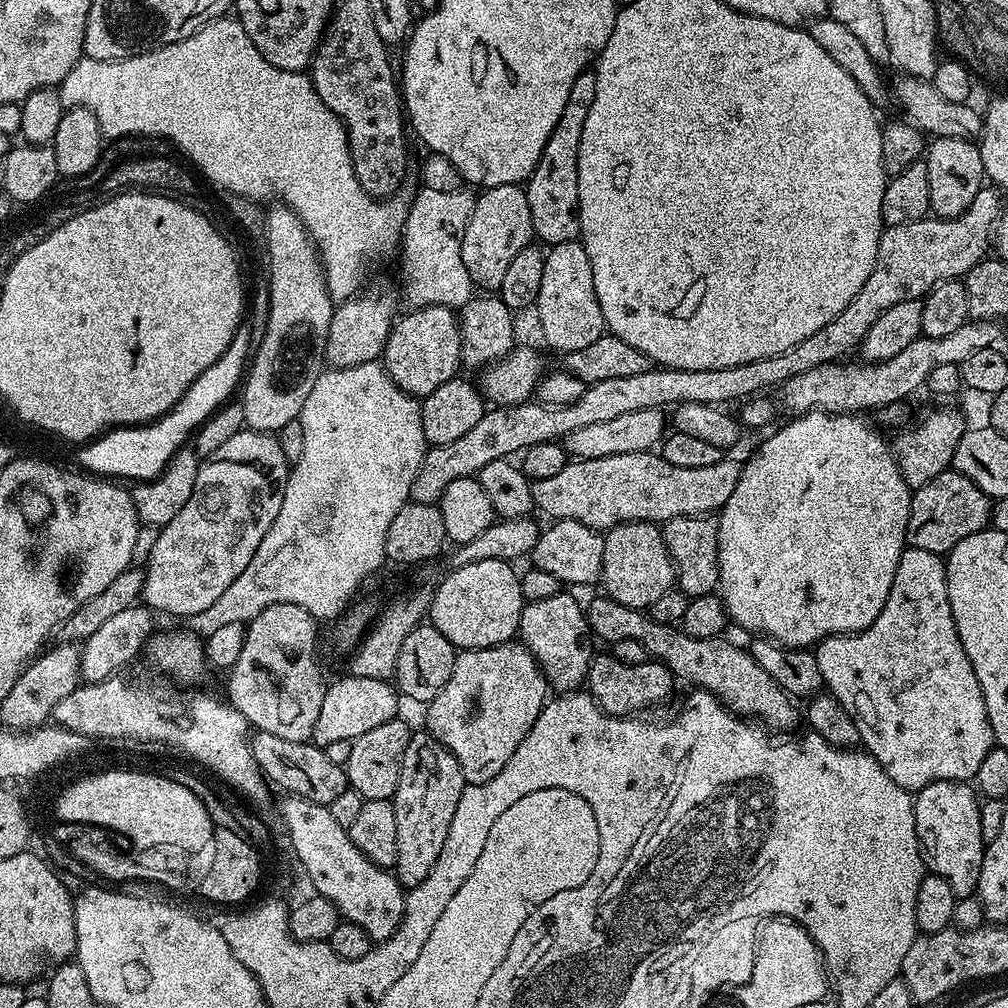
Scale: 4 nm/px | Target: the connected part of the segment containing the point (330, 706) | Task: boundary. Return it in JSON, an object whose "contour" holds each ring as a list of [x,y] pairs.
{"contour":[[[344,674],[341,680],[327,685],[322,698],[322,711],[318,713],[318,722],[314,722],[312,740],[323,746],[330,742],[342,740],[354,741],[366,730],[374,730],[374,726],[382,726],[382,722],[397,719],[402,696],[388,680],[366,678]]]}

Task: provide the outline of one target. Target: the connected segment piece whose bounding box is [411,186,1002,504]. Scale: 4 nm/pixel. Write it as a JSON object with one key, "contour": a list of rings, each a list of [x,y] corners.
{"contour":[[[985,186],[981,188],[979,194],[974,198],[974,202],[970,202],[970,206],[961,216],[953,216],[951,218],[925,218],[915,220],[914,222],[906,222],[905,224],[889,224],[881,231],[880,241],[878,242],[878,254],[876,255],[876,268],[870,274],[870,278],[866,278],[866,286],[862,286],[862,290],[858,290],[858,294],[854,298],[854,302],[850,302],[850,306],[846,306],[846,310],[842,310],[842,314],[838,314],[838,318],[834,318],[830,322],[826,322],[826,326],[822,326],[822,330],[814,330],[814,334],[810,334],[810,338],[806,338],[802,342],[798,342],[798,346],[790,346],[790,350],[786,350],[782,354],[774,354],[770,358],[758,358],[758,362],[742,362],[742,366],[726,366],[722,370],[678,370],[677,368],[665,368],[663,366],[649,366],[642,374],[630,374],[630,378],[606,378],[606,382],[594,382],[585,387],[584,393],[576,402],[570,402],[564,406],[554,406],[550,404],[542,404],[539,402],[525,402],[523,404],[505,404],[503,406],[492,406],[485,411],[482,418],[478,418],[476,425],[468,431],[467,434],[462,434],[462,438],[458,438],[455,442],[446,442],[445,444],[437,444],[429,447],[422,458],[422,466],[416,475],[416,481],[412,486],[411,499],[418,504],[436,504],[446,490],[446,486],[450,486],[450,482],[454,482],[463,476],[476,476],[482,470],[482,466],[486,466],[486,462],[494,462],[495,460],[503,460],[505,458],[515,457],[517,454],[523,453],[525,448],[534,446],[538,442],[546,442],[547,440],[559,441],[562,437],[568,436],[570,430],[576,430],[578,426],[590,426],[593,422],[606,422],[609,418],[618,418],[621,414],[626,414],[629,410],[648,410],[650,408],[667,409],[669,406],[677,404],[685,404],[686,402],[702,402],[703,404],[714,404],[717,406],[728,406],[731,400],[735,402],[743,402],[750,396],[767,393],[768,388],[782,386],[790,378],[794,378],[798,374],[806,374],[806,370],[814,370],[823,364],[837,363],[848,351],[859,349],[860,343],[866,338],[866,330],[870,330],[870,326],[874,326],[874,322],[878,322],[878,318],[882,314],[886,314],[886,310],[890,310],[890,306],[898,306],[898,302],[906,302],[907,300],[919,300],[925,294],[932,291],[932,288],[944,280],[954,280],[963,278],[968,275],[968,271],[974,267],[979,260],[985,259],[990,252],[990,241],[994,236],[994,229],[997,220],[1000,219],[1000,209],[1002,201],[1000,201],[1001,193],[995,187]]]}

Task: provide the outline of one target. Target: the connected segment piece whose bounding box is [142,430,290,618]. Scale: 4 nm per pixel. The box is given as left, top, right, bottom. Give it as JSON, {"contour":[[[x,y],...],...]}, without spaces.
{"contour":[[[242,430],[238,434],[234,434],[234,438],[229,438],[223,446],[218,446],[218,450],[214,450],[214,454],[201,459],[198,478],[194,478],[194,494],[190,494],[190,502],[186,502],[186,506],[182,506],[182,510],[178,510],[178,514],[174,514],[171,522],[163,525],[157,531],[160,533],[157,534],[156,541],[153,542],[152,549],[148,552],[148,564],[146,563],[144,568],[143,603],[153,613],[165,612],[168,616],[185,616],[185,618],[202,614],[202,610],[214,606],[214,602],[218,602],[218,597],[226,591],[226,586],[230,586],[230,582],[234,582],[234,578],[238,578],[238,574],[242,574],[242,570],[246,570],[246,566],[250,566],[250,558],[254,558],[254,550],[258,550],[262,538],[266,538],[266,530],[270,530],[270,526],[278,518],[278,510],[282,510],[284,483],[288,481],[289,471],[290,465],[286,454],[282,454],[280,441],[271,432]]]}

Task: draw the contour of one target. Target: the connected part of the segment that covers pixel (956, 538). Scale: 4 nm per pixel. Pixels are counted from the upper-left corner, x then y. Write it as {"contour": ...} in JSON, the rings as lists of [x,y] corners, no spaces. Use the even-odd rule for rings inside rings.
{"contour":[[[949,470],[938,474],[938,478],[913,491],[907,547],[946,554],[958,542],[962,542],[962,538],[989,527],[992,506],[993,501],[987,494],[961,472]]]}

